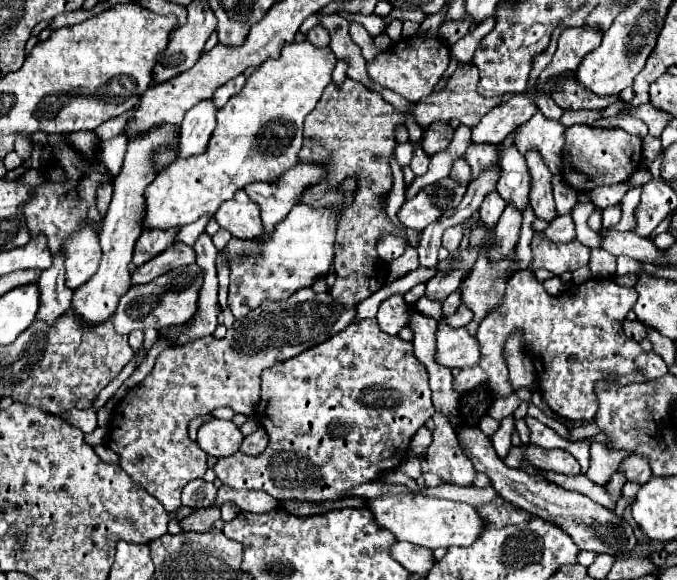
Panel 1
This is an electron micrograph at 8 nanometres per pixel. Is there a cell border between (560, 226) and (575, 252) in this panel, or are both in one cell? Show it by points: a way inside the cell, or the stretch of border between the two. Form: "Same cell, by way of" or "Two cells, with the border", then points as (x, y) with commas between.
Two cells, with the border (542, 233), (546, 235), (546, 238), (548, 240), (554, 242), (570, 243), (571, 241), (576, 240)

